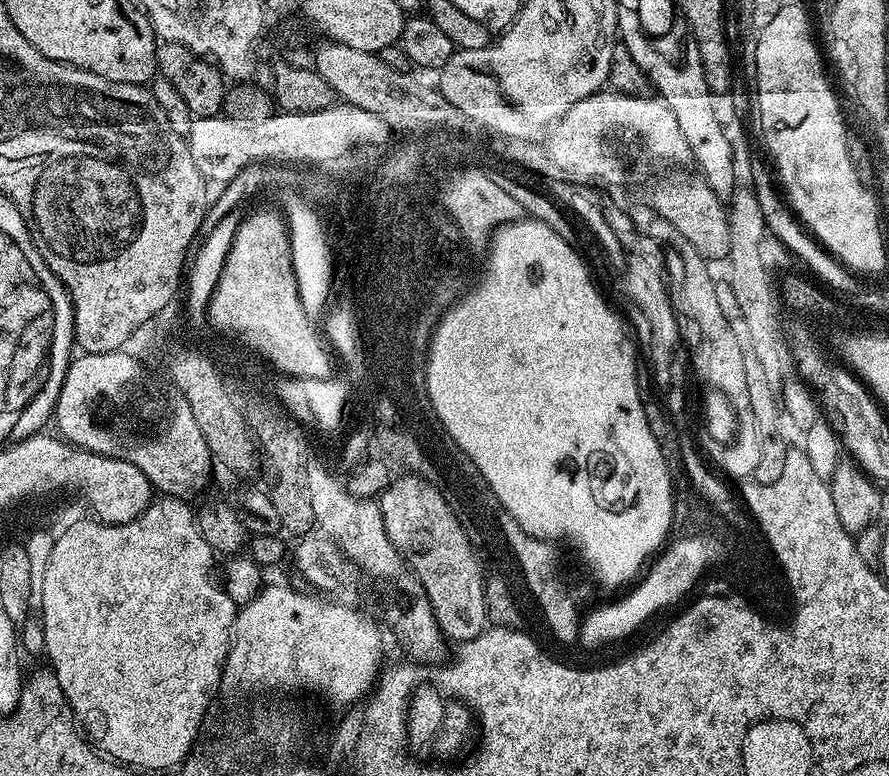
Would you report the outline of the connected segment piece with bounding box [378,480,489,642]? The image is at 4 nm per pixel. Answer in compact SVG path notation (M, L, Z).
M402 480L396 487L389 484L380 493L378 503L386 534L430 602L440 631L455 642L472 640L483 632L489 619L480 565L472 560L463 533L440 496L418 480Z

